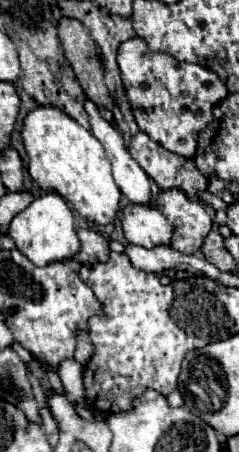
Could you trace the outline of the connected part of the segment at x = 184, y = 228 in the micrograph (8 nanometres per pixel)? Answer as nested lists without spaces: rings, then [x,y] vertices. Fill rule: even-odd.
[[[178,188],[162,190],[156,196],[156,206],[174,228],[170,248],[184,254],[198,252],[212,228],[212,216],[204,210],[204,206],[190,200],[190,196]]]

